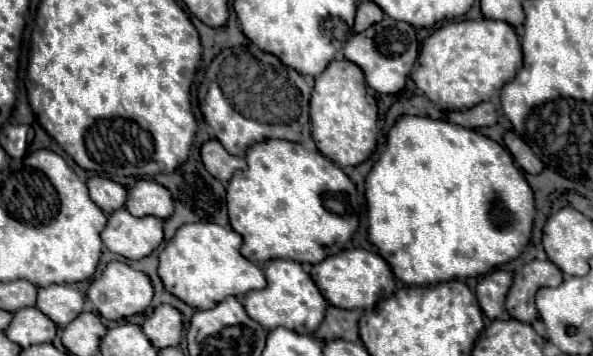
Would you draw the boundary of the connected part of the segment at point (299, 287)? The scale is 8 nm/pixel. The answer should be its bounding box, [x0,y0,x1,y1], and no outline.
[244,259,328,333]

